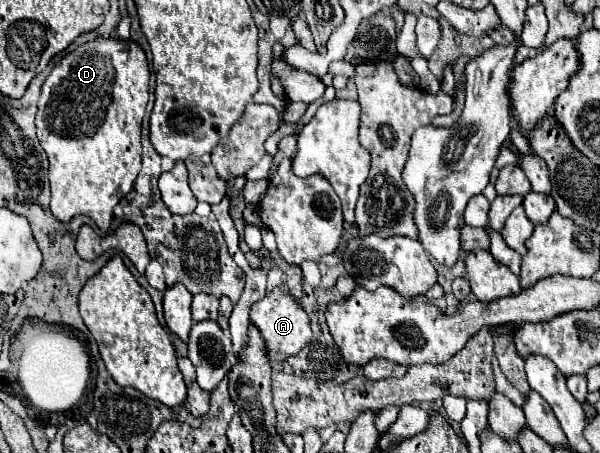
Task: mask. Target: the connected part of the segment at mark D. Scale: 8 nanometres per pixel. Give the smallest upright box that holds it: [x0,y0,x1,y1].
[37,38,149,230]

